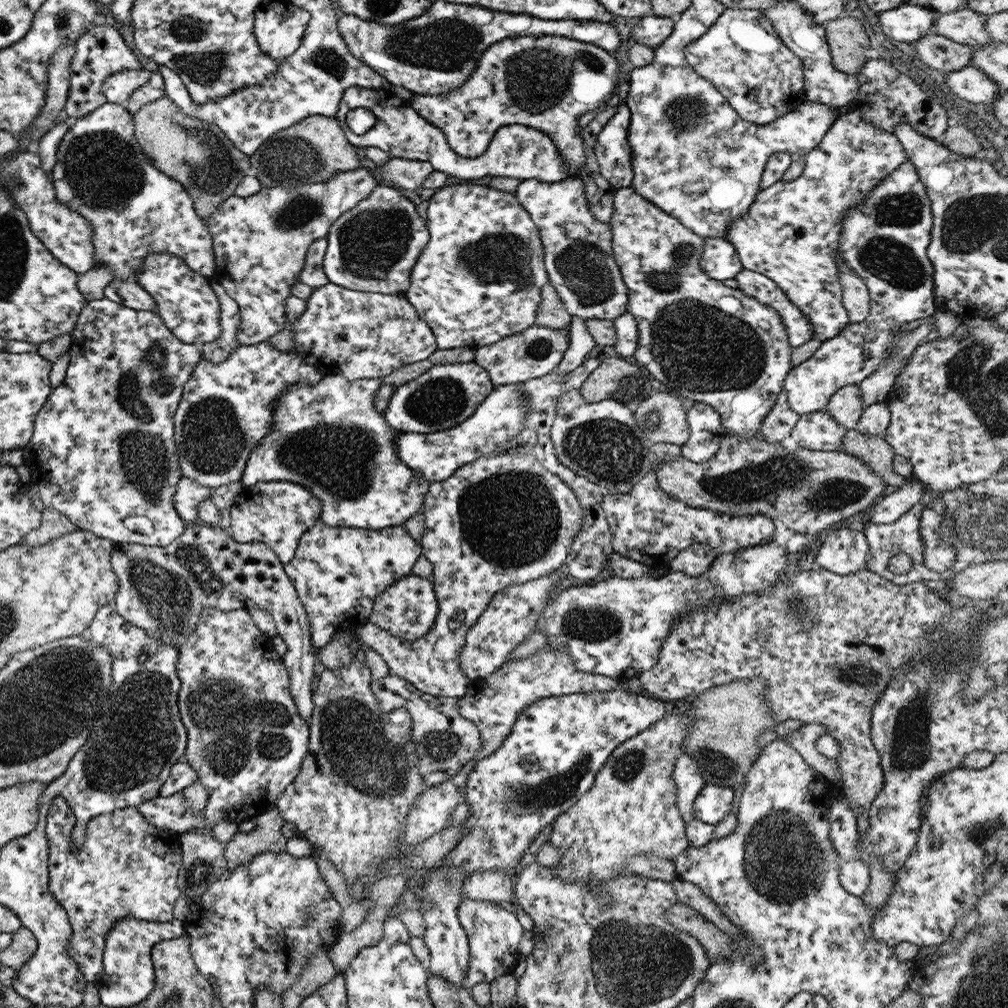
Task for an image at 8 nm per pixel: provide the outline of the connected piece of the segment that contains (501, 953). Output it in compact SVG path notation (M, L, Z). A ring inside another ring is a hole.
M464 898L459 904L457 916L466 931L469 944L466 987L471 989L474 984L491 983L496 977L510 974L522 957L518 945L526 931L517 920L517 914L512 907Z

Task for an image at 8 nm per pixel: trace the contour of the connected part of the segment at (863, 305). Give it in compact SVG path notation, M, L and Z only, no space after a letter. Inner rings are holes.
M838 273L842 285L842 305L847 311L849 323L863 322L870 315L870 298L866 284L856 275Z

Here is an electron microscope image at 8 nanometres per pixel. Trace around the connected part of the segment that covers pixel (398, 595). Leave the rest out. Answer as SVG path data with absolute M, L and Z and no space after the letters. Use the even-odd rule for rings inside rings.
M410 574L408 577L392 582L392 585L376 596L368 620L378 628L388 630L392 636L398 636L400 640L414 642L432 630L436 616L438 616L438 599L432 582L430 579Z

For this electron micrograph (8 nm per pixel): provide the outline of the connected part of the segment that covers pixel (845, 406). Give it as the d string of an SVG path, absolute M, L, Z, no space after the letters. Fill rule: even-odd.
M847 384L832 393L832 399L826 403L825 410L840 426L844 426L846 429L855 429L864 408L862 396L860 396L860 386Z

